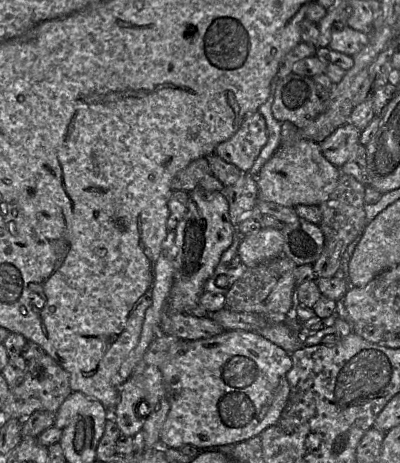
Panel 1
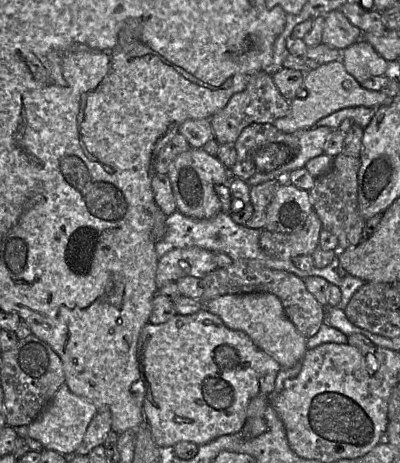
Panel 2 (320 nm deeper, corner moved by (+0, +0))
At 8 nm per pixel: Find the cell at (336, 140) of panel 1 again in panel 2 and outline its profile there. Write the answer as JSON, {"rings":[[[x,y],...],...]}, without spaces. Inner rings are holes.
{"rings":[[[252,123],[243,129],[234,144],[237,159],[229,171],[234,177],[240,178],[250,187],[273,179],[277,179],[280,184],[280,181],[283,181],[290,171],[304,167],[310,159],[324,153],[324,144],[332,130],[332,128],[327,126],[313,126],[299,129],[293,133],[284,133],[278,130],[274,124]]]}

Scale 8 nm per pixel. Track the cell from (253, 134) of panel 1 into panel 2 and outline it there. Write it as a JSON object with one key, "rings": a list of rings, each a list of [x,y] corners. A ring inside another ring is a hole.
{"rings":[[[257,72],[250,78],[244,90],[232,95],[226,106],[210,117],[215,139],[219,144],[234,145],[243,129],[250,124],[273,124],[275,120],[286,116],[290,109],[289,102],[279,92],[271,74]]]}

